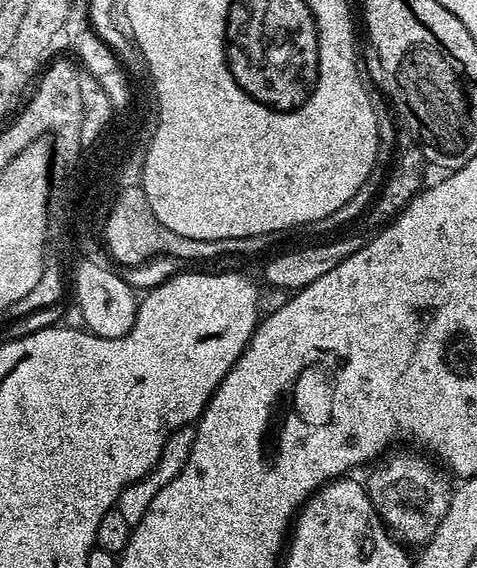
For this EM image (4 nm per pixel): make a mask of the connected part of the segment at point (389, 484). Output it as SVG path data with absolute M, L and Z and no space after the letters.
M423 455L391 456L383 461L385 464L381 468L371 469L373 472L366 479L368 496L381 520L401 541L423 546L432 539L450 506L450 484L444 481L445 473Z

